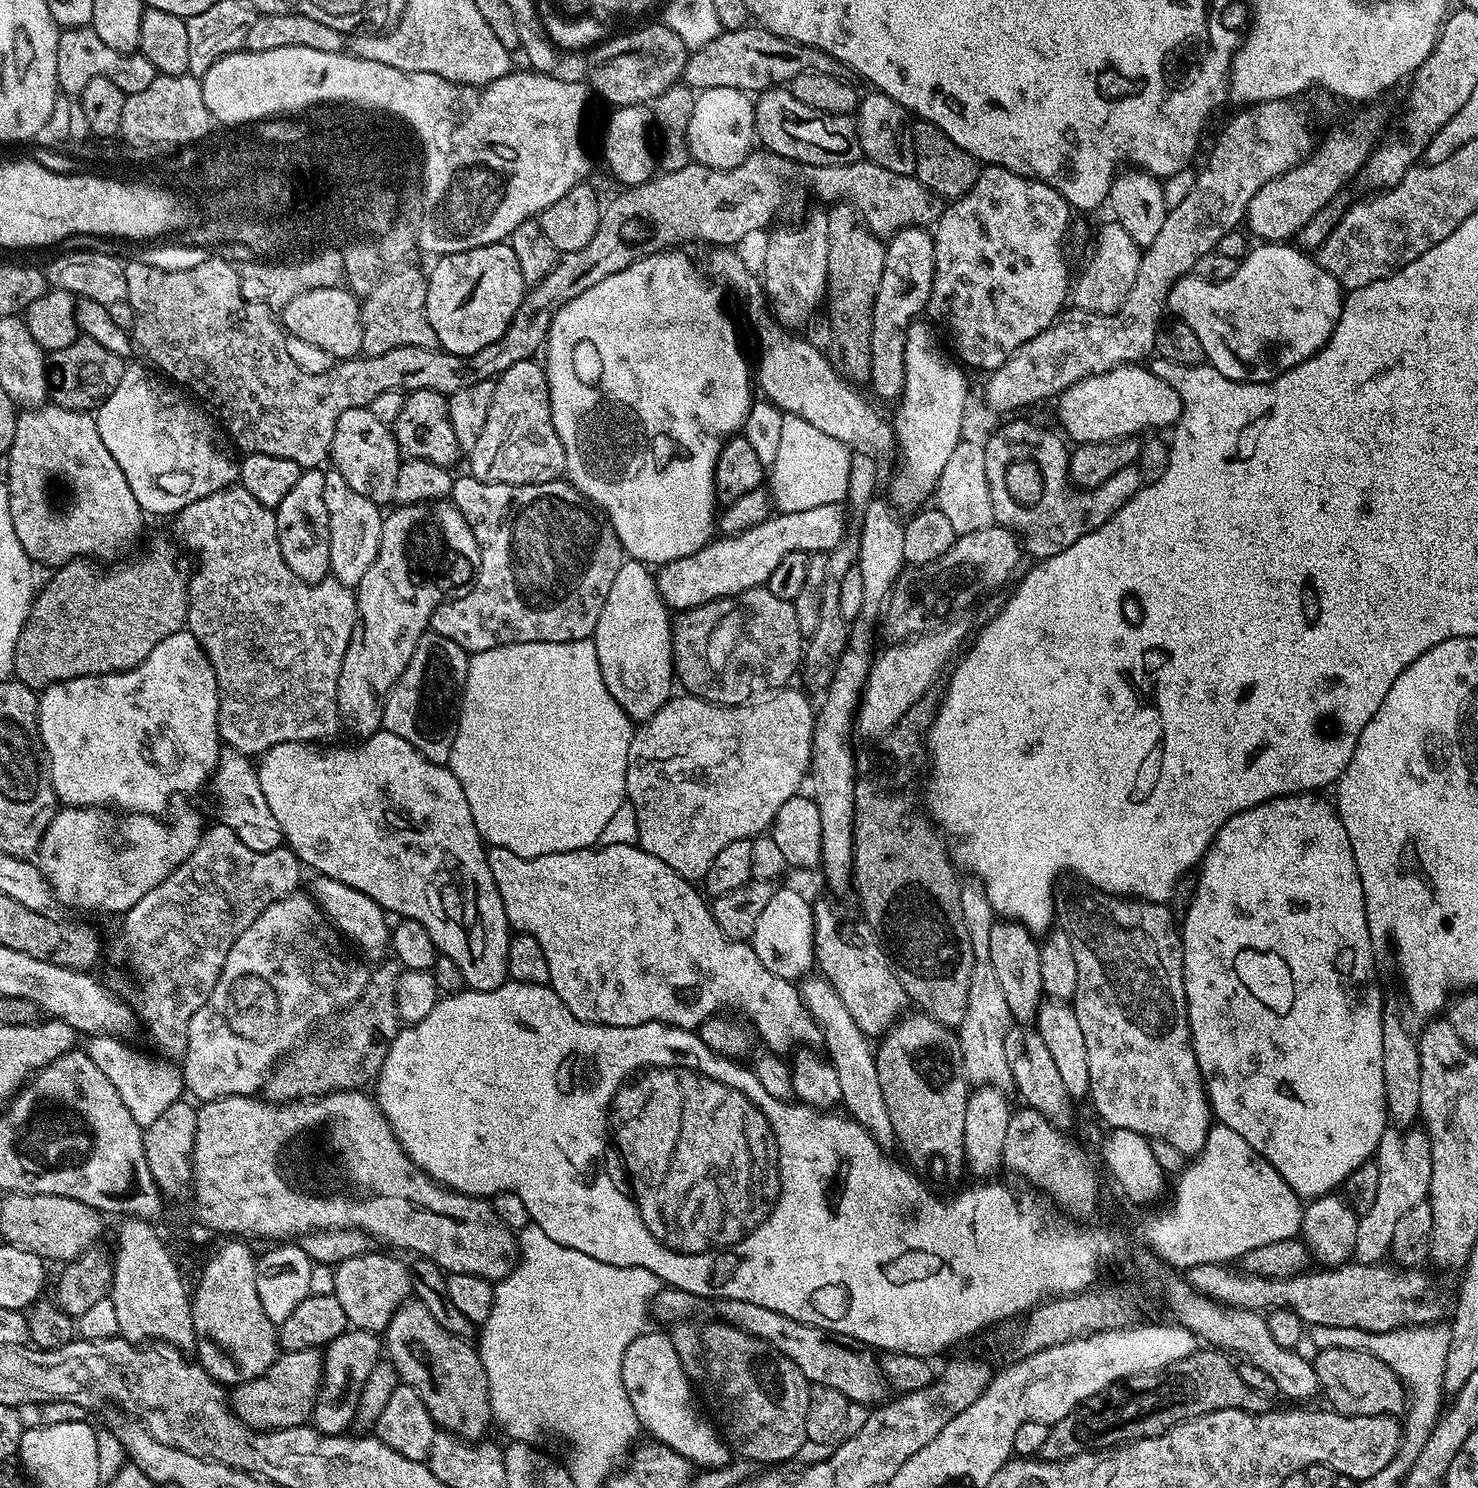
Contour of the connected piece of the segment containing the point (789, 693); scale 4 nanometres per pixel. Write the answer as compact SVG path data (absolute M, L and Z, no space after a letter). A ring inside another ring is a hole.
M792 687L777 688L775 692L753 699L747 704L712 704L709 700L699 700L697 696L676 694L669 698L647 722L641 723L633 731L626 766L626 800L630 808L632 804L632 812L636 815L634 840L642 850L654 854L654 858L662 858L662 862L666 862L670 870L674 870L685 880L700 882L710 870L710 862L714 862L714 857L729 842L752 840L771 825L772 819L778 814L778 806L782 806L782 802L786 802L801 791L800 783L805 783L809 775L812 756L814 704L812 708L811 702L798 689Z

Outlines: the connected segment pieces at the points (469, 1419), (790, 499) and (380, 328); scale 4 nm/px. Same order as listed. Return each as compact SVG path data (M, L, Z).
M419 1302L403 1304L386 1329L387 1359L388 1356L392 1359L399 1379L418 1390L437 1429L459 1436L461 1440L480 1442L487 1437L484 1435L488 1427L493 1427L494 1421L486 1370L479 1351L468 1343L467 1339L438 1326L434 1314Z
M785 415L778 458L770 465L770 500L777 513L811 510L813 506L840 504L848 495L850 448L812 426L800 416Z
M414 266L410 272L396 272L396 276L387 276L380 288L367 289L368 297L363 297L360 306L362 318L362 352L365 356L386 354L386 350L394 350L402 346L418 346L419 348L436 348L436 335L426 318L427 275L419 267Z

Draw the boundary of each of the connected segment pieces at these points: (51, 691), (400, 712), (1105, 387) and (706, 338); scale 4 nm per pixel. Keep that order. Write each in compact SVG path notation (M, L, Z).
M185 630L170 634L170 638L158 642L154 650L136 668L129 672L109 672L107 676L83 676L67 680L61 684L52 684L39 693L40 706L40 742L46 753L46 771L52 780L56 791L56 799L61 805L74 808L90 808L93 806L112 806L117 804L124 808L128 814L160 814L160 811L168 804L168 796L175 792L196 792L200 787L207 785L216 771L216 763L220 757L222 747L222 727L220 728L220 716L222 717L222 697L220 687L216 681L216 671L212 663L208 661L208 655L202 650L202 646L195 640L192 633Z
M431 630L425 632L418 646L414 646L414 654L406 670L402 670L398 682L392 685L390 694L384 700L383 731L398 734L398 738L406 738L406 742L410 742L410 746L414 746L414 750L421 752L430 762L447 765L460 721L460 703L466 686L468 658L469 653L464 652L458 642L450 642L450 638L442 638L442 634Z
M1140 362L1119 364L1108 372L1087 376L1060 393L1058 403L1056 412L1064 427L1063 435L1076 444L1119 440L1121 436L1144 434L1147 428L1171 429L1184 405L1179 391L1167 385L1163 375L1152 373Z
M665 250L656 252L653 256L644 256L638 262L626 266L626 270L618 270L618 274L602 278L598 286L590 286L590 290L578 294L578 298L566 302L566 306L556 312L548 331L546 351L543 353L545 356L542 356L550 390L550 414L554 430L558 430L558 438L562 442L564 471L568 483L573 484L585 500L607 516L625 553L631 559L649 566L663 566L672 560L686 558L713 539L714 525L718 520L716 460L720 452L724 451L726 441L743 429L748 411L754 403L754 376L750 368L748 372L748 360L740 349L740 340L736 337L736 328L732 325L731 318L724 313L719 290L714 285L707 284L700 277L699 270L682 253L676 251L680 250Z

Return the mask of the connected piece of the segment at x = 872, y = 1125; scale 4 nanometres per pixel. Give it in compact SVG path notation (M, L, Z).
M809 974L799 981L800 1001L820 1027L823 1051L838 1074L838 1086L842 1086L842 1104L847 1115L861 1124L873 1136L881 1148L888 1150L896 1144L894 1126L890 1122L890 1110L886 1110L886 1098L882 1098L882 1082L878 1082L876 1057L869 1037L858 1030L858 1022L850 1018L850 1010L842 1006L842 998L829 980L819 974Z

